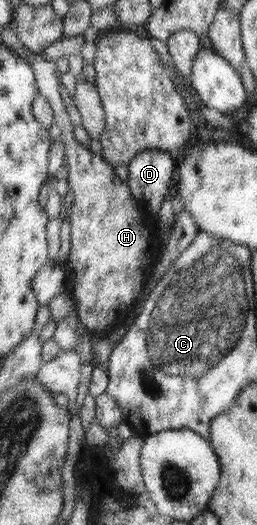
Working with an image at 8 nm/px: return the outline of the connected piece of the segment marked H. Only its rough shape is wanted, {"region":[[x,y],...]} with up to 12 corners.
{"region":[[53,107],[72,191],[69,291],[93,331],[121,325],[159,262],[149,210]]}

